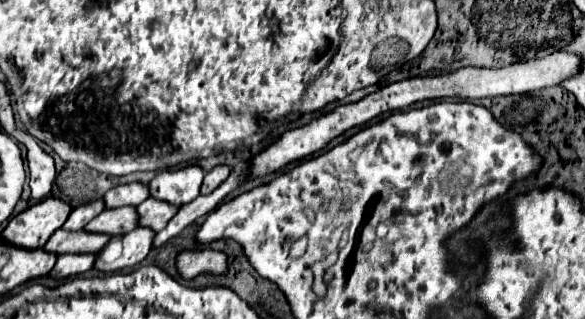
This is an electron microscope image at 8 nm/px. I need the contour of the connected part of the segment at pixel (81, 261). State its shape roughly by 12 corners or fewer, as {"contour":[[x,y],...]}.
{"contour":[[59,254],[53,278],[93,268],[97,254]]}

